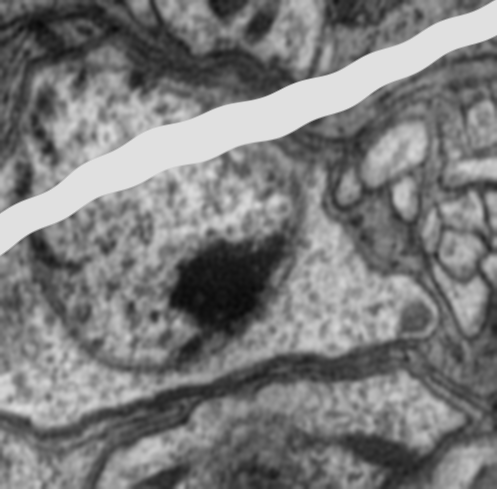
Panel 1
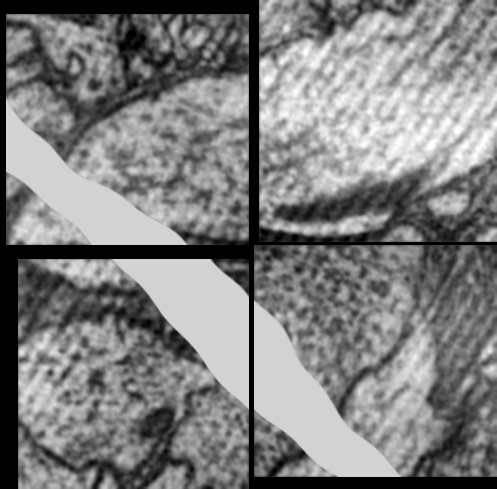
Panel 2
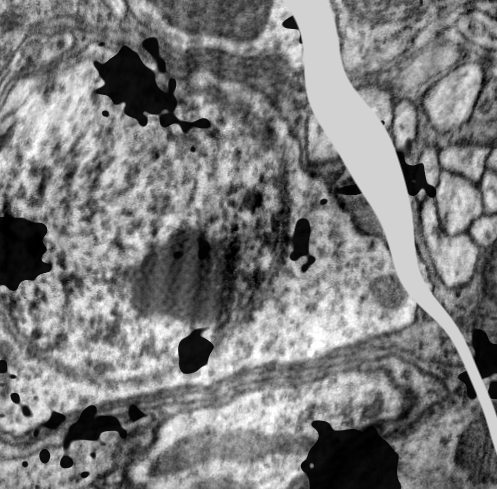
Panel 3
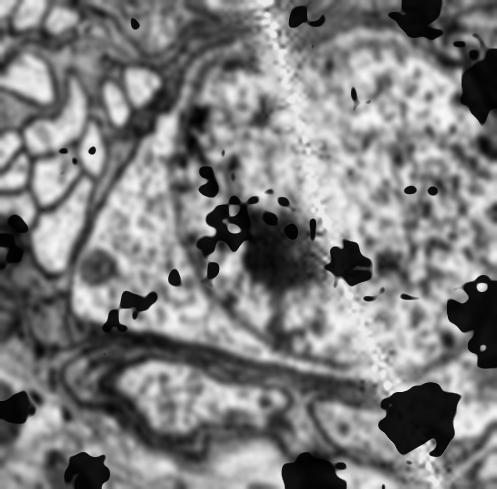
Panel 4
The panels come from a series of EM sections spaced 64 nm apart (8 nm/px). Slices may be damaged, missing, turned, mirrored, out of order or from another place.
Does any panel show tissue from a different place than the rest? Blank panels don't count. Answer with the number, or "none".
2

